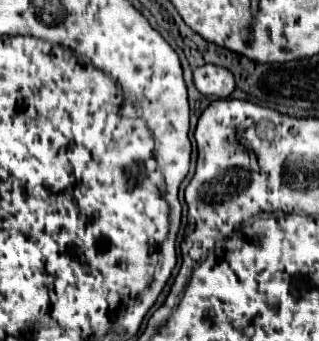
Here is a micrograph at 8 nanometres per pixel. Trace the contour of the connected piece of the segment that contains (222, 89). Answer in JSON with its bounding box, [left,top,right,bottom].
[194,65,234,99]

